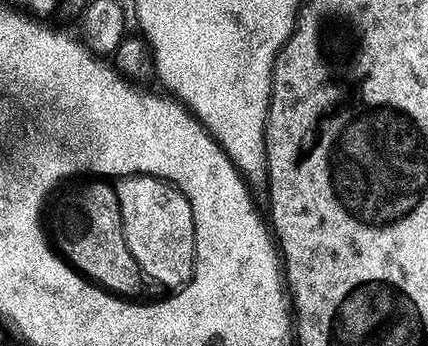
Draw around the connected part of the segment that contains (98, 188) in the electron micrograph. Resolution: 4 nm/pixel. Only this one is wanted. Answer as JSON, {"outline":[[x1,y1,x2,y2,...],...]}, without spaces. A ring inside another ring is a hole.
{"outline":[[92,180,67,200,60,212,56,240,59,253,88,280,119,297,142,296,140,294,147,284,146,276,130,252,117,192,109,181]]}

